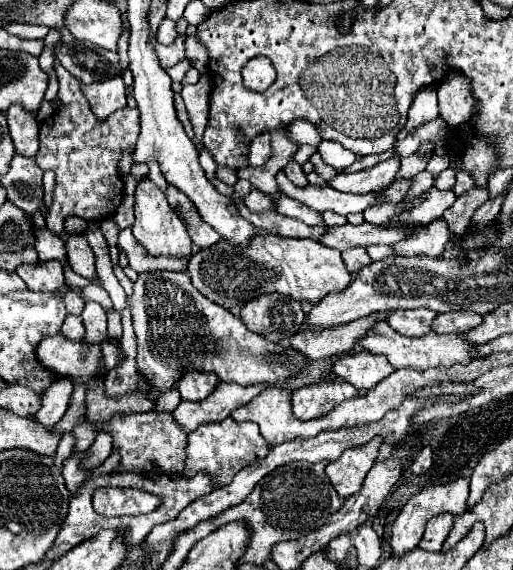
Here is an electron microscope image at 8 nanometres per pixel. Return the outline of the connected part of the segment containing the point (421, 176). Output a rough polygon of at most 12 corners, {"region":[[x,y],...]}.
{"region":[[422,171],[413,177],[404,198],[410,201],[434,185],[435,175]]}

